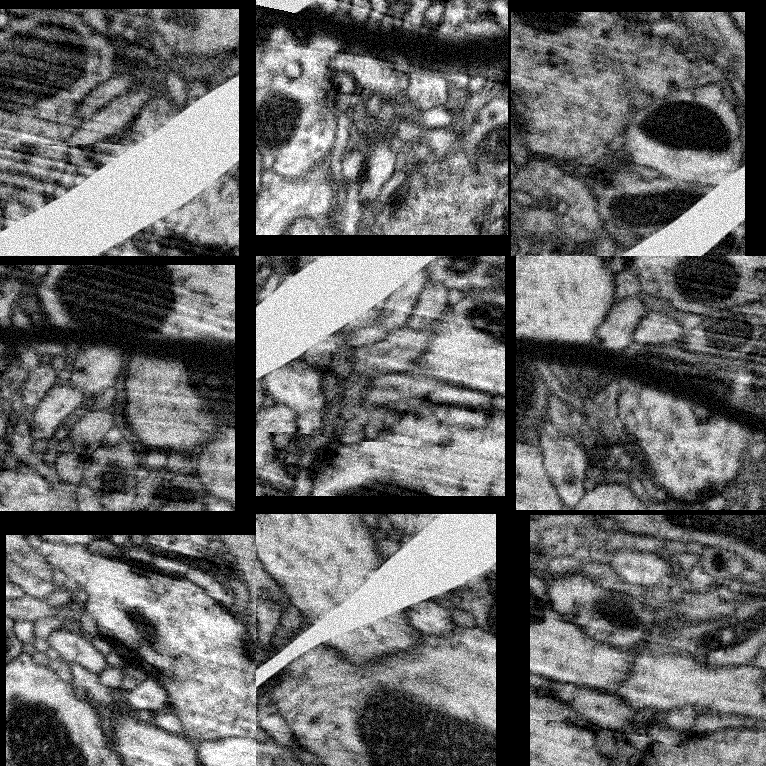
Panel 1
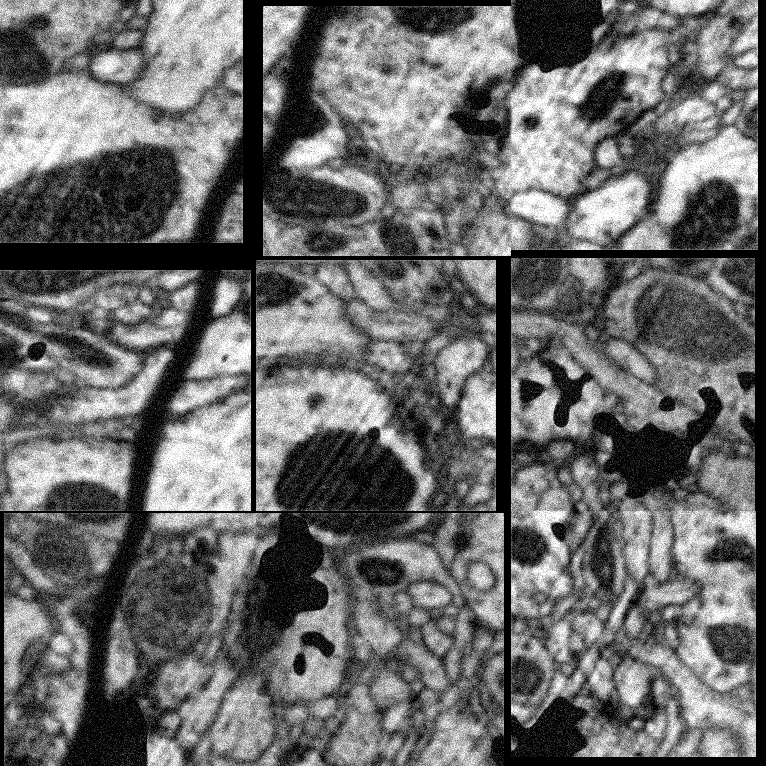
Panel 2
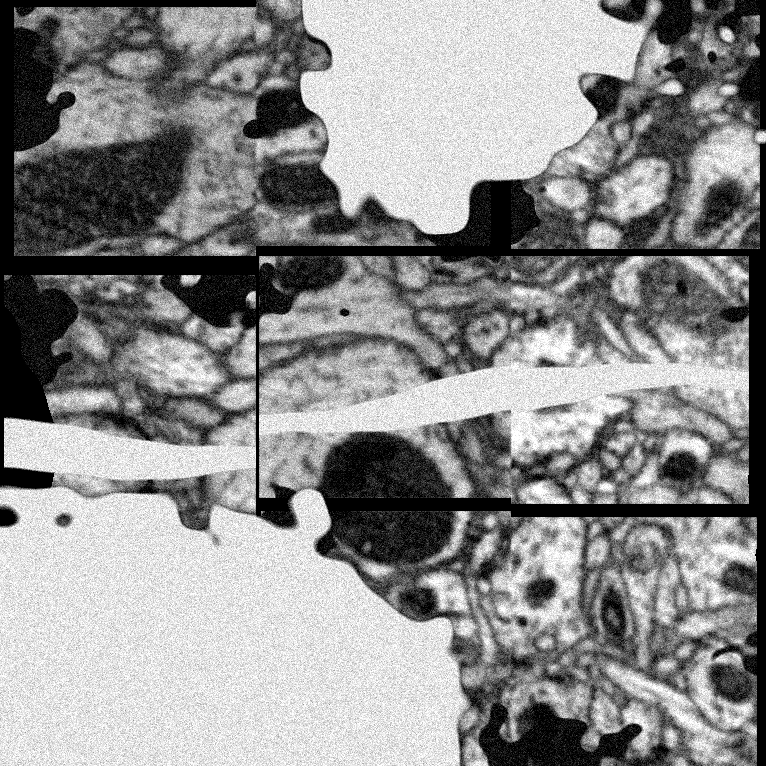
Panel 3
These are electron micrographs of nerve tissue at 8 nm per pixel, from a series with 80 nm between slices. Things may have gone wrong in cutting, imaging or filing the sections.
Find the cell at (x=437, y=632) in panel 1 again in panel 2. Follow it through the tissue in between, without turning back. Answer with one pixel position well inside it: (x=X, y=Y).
(x=120, y=67)

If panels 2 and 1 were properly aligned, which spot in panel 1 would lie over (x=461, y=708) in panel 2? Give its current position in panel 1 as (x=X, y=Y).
(x=11, y=460)

